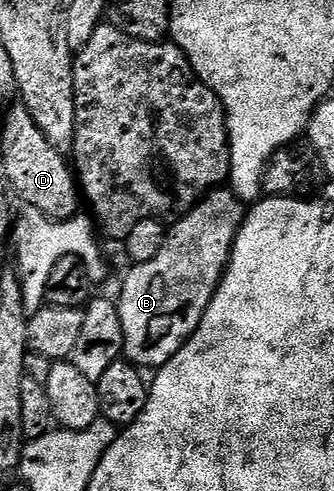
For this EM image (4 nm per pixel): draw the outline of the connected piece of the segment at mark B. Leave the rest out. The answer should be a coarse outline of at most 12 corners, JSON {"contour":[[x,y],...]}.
{"contour":[[231,188],[175,222],[118,304],[123,356],[155,371],[188,343],[242,224]]}

